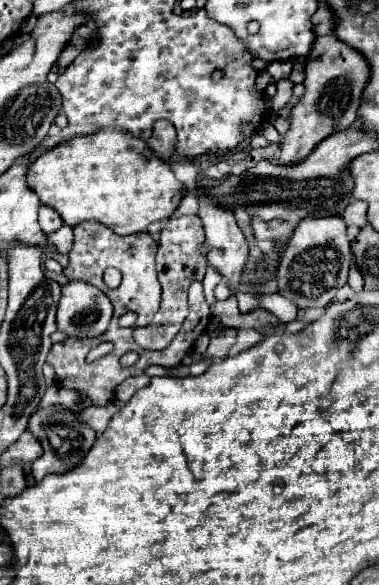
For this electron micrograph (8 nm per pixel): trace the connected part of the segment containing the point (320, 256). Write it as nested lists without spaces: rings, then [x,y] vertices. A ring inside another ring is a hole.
[[[308,215],[296,227],[290,243],[282,255],[278,269],[278,293],[298,305],[298,309],[326,307],[334,301],[336,291],[346,285],[348,279],[348,255],[350,239],[346,235],[346,223],[340,215],[316,217]]]

